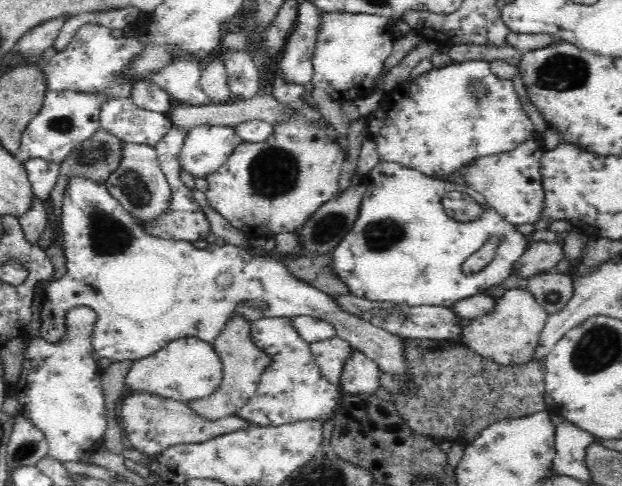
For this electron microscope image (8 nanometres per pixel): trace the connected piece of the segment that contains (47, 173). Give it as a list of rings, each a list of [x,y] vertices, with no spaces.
[[[41,158],[22,162],[35,196],[43,201],[50,198],[60,174],[60,164]]]

